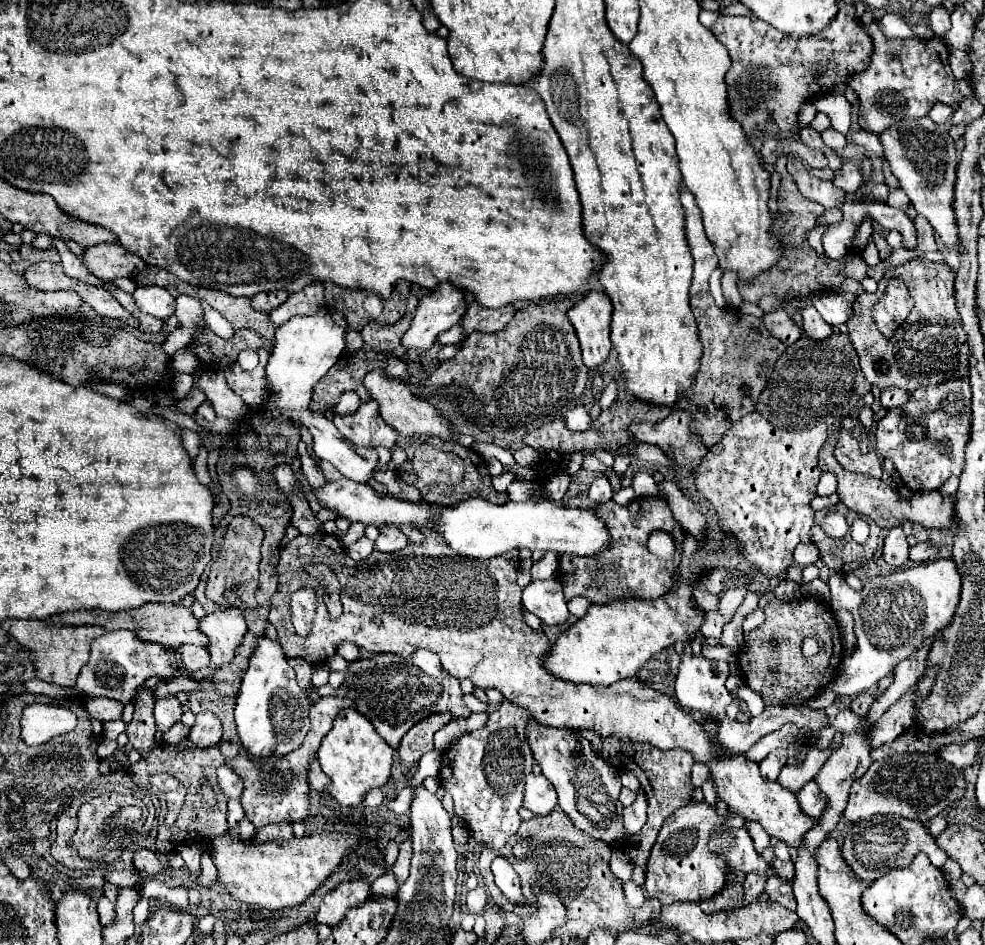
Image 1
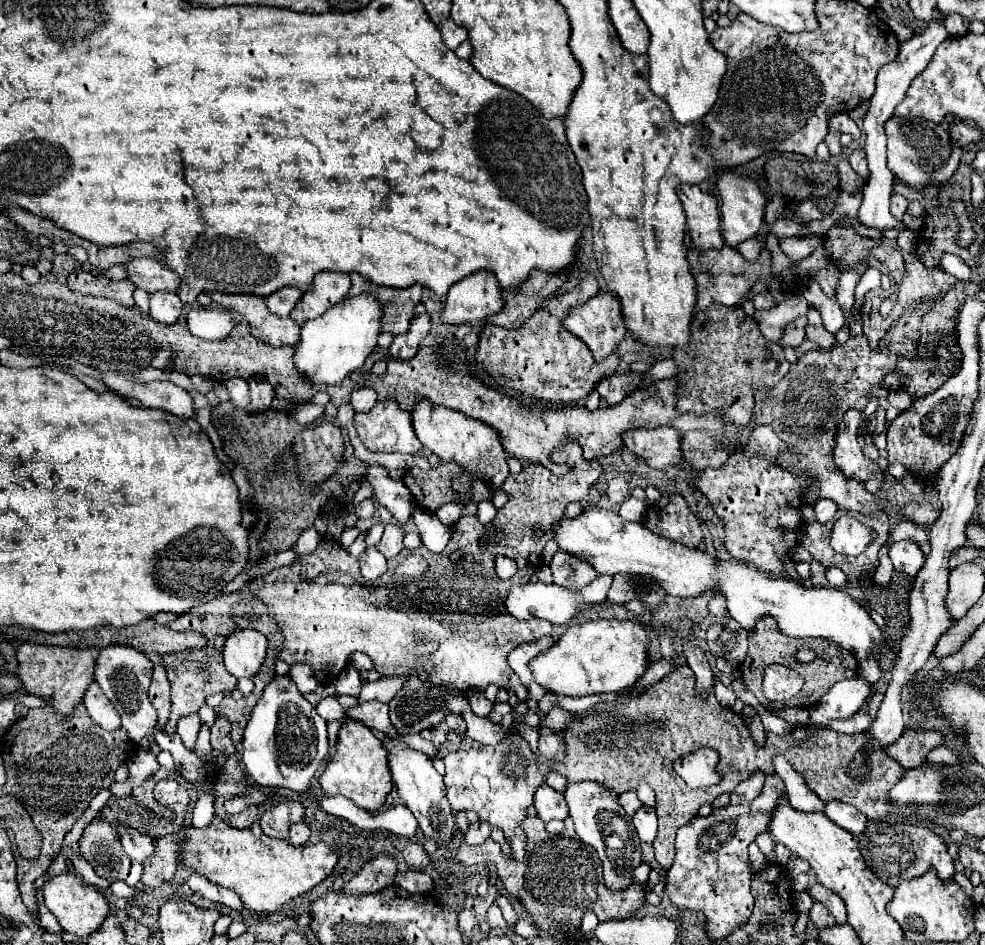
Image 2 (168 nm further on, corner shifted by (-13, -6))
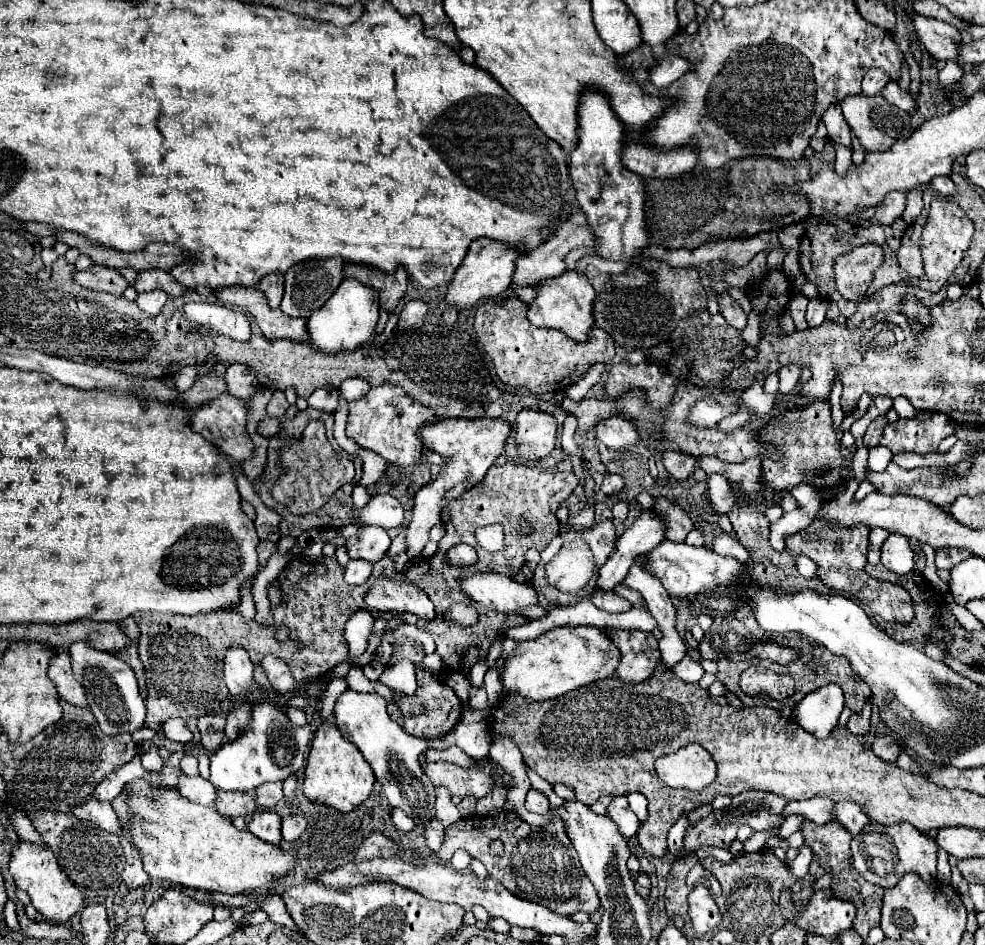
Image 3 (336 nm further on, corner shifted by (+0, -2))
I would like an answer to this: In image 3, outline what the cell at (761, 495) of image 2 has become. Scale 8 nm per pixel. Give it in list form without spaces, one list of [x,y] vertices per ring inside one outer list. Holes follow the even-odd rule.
[[[700,457],[698,467],[706,473],[720,473],[726,477],[726,481],[738,489],[744,497],[754,497],[756,493],[764,493],[762,483],[762,465],[758,459],[748,459],[746,463],[724,463],[716,457]]]

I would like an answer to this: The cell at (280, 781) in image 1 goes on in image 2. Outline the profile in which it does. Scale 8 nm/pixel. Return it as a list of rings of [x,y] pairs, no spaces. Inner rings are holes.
[[[277,803],[261,815],[261,829],[267,837],[287,839],[287,831],[293,823],[303,821],[305,809],[301,803]]]

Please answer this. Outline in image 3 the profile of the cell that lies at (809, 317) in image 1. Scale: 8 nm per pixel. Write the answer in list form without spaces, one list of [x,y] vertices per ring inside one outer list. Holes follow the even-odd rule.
[[[794,295],[788,303],[788,313],[792,315],[794,319],[794,325],[796,325],[796,331],[804,331],[808,329],[808,323],[804,319],[804,313],[806,313],[806,305],[808,305],[808,299],[804,295]]]

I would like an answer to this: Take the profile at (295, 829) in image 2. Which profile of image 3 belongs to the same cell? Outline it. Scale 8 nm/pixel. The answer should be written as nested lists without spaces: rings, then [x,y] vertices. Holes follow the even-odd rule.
[[[288,815],[282,819],[282,839],[284,841],[296,841],[306,829],[306,821],[302,821],[298,815]]]

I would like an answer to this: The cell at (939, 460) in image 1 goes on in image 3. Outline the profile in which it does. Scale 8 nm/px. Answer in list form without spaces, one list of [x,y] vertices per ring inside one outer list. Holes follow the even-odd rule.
[[[932,411],[888,423],[880,437],[880,445],[888,447],[892,453],[912,451],[926,455],[934,453],[938,443],[954,433],[956,433],[954,419],[950,419],[950,415],[946,413]]]

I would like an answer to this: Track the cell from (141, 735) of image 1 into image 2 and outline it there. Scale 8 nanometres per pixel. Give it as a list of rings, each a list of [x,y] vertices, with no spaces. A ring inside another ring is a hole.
[[[153,665],[153,675],[151,675],[151,687],[149,687],[149,699],[153,703],[153,707],[157,709],[159,715],[159,729],[163,729],[163,725],[169,719],[169,711],[171,711],[171,703],[169,703],[169,681],[167,681],[167,671],[163,665]]]

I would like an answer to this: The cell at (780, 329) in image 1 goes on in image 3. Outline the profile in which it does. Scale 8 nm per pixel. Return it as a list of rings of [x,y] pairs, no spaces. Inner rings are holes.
[[[728,293],[720,295],[720,307],[722,307],[722,317],[726,317],[726,323],[730,323],[738,331],[746,327],[746,313]]]

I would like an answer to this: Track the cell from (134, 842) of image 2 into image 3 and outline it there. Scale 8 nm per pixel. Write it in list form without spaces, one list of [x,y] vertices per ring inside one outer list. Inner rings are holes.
[[[88,799],[86,803],[80,803],[78,807],[74,807],[74,815],[78,815],[80,819],[92,819],[100,829],[108,833],[120,831],[120,821],[108,801]]]

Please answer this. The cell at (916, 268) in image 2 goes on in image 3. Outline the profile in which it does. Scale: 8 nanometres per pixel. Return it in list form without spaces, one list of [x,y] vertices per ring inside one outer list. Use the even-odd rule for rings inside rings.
[[[888,247],[884,249],[884,255],[886,255],[886,259],[884,259],[884,263],[876,269],[876,273],[874,273],[874,289],[882,289],[882,287],[888,287],[888,285],[892,285],[892,283],[896,283],[896,285],[900,285],[900,283],[906,283],[906,285],[910,285],[910,281],[906,279],[906,273],[900,269],[900,265],[896,263],[896,255],[894,255],[894,251],[888,251]]]

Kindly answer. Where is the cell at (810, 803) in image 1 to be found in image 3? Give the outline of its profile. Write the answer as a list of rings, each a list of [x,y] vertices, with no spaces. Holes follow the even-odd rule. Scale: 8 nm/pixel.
[[[852,801],[834,803],[834,821],[846,827],[846,831],[850,831],[852,835],[858,835],[858,831],[862,831],[866,823],[870,823],[870,819],[862,813],[862,809]]]

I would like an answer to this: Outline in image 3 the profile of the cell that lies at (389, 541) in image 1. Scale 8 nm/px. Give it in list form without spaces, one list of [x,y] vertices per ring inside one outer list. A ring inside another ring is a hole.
[[[360,527],[358,535],[346,541],[346,547],[352,559],[376,563],[388,551],[390,535],[382,527]]]

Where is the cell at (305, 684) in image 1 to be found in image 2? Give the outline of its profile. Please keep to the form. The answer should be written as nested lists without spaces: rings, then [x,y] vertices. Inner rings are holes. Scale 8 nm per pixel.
[[[295,663],[295,665],[291,665],[289,677],[295,681],[295,685],[299,687],[301,693],[311,693],[311,691],[315,691],[317,685],[319,685],[317,679],[313,677],[311,667],[307,667],[305,663]]]

